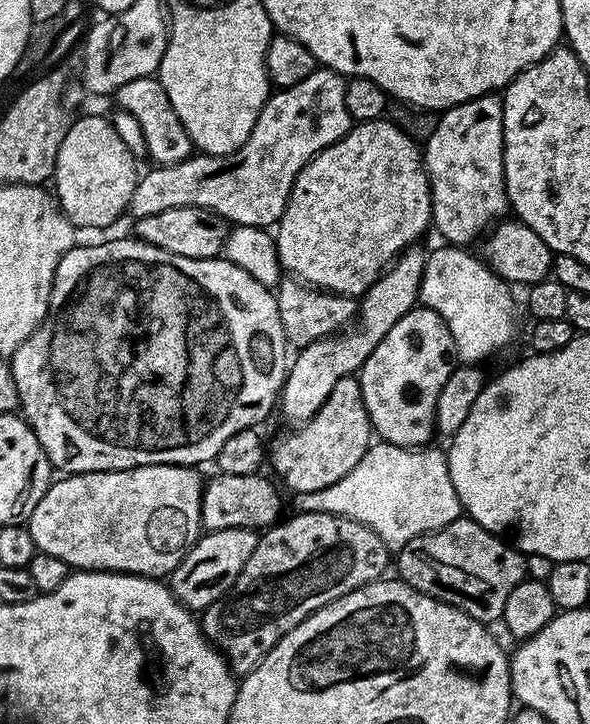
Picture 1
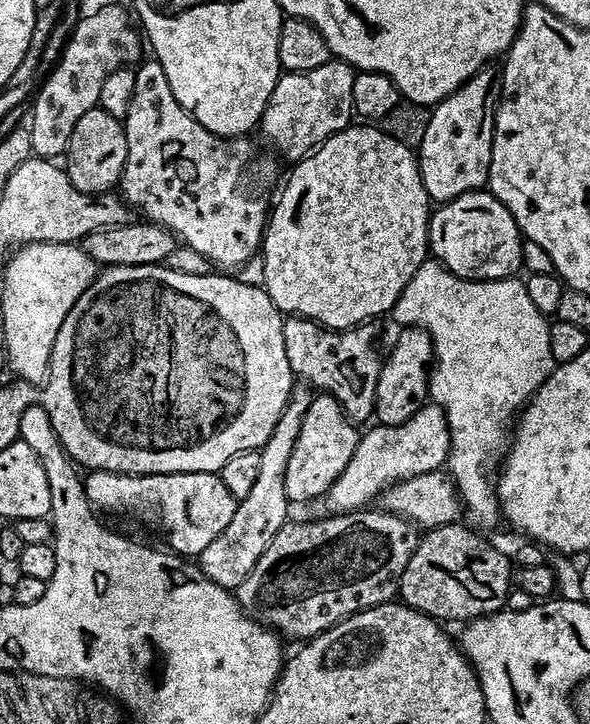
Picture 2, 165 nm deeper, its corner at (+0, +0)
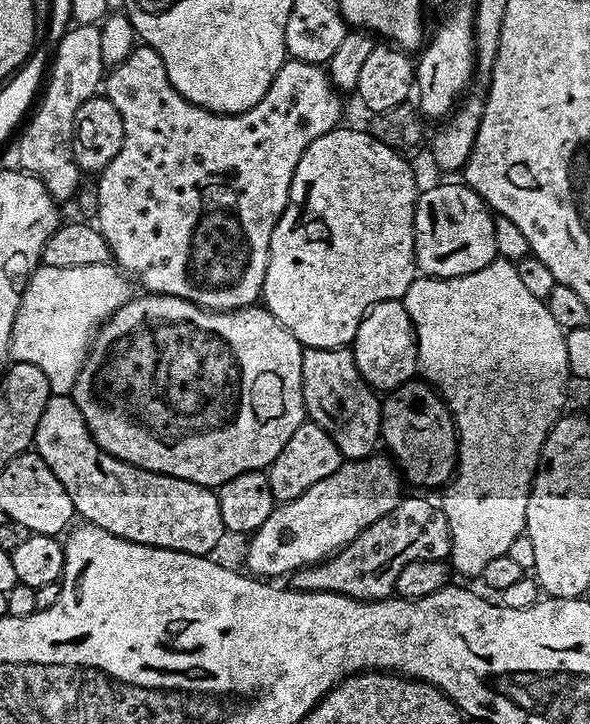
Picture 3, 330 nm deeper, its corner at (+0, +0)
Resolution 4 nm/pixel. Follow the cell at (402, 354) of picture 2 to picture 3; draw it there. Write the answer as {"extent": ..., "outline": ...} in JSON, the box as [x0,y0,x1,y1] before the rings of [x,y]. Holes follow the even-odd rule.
{"extent":[380,378,458,488],"outline":[[[413,378],[408,383],[389,391],[383,397],[380,406],[380,440],[388,449],[387,455],[398,465],[403,479],[420,488],[436,488],[447,485],[456,470],[456,453],[458,441],[456,439],[456,423],[448,412],[439,392],[431,384],[420,378]]]}

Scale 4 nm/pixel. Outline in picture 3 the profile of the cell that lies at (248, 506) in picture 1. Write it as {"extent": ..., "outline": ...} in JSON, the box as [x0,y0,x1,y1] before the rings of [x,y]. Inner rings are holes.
{"extent":[34,395,226,556],"outline":[[[71,395],[53,396],[38,420],[34,451],[62,482],[75,515],[130,542],[208,556],[226,536],[216,492],[194,482],[151,472],[114,458],[94,442]]]}

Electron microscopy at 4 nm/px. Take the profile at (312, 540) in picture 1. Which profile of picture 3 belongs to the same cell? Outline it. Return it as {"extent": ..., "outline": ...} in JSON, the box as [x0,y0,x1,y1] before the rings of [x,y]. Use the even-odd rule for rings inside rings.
{"extent":[290,495,451,600],"outline":[[[405,495],[390,514],[366,526],[333,556],[291,573],[290,584],[297,592],[333,592],[355,600],[386,600],[393,595],[402,566],[415,560],[449,559],[451,536],[448,519],[439,503],[431,504],[420,496]]]}

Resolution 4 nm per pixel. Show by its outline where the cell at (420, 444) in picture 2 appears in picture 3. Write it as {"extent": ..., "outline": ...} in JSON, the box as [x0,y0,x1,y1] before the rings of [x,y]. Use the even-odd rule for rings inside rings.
{"extent":[244,454,402,578],"outline":[[[373,454],[364,460],[350,460],[341,463],[330,478],[322,478],[322,482],[314,482],[306,494],[302,494],[293,500],[277,503],[273,508],[270,518],[258,526],[258,530],[251,533],[248,549],[244,552],[244,560],[248,563],[247,571],[257,578],[276,578],[272,576],[284,576],[307,568],[310,564],[318,564],[333,556],[339,548],[344,548],[349,542],[362,534],[366,526],[378,522],[382,514],[390,514],[394,506],[398,506],[402,499],[402,476],[397,465],[387,455]]]}

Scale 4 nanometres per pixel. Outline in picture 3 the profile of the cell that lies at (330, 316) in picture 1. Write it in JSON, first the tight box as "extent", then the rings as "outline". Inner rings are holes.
{"extent":[302,348,382,461],"outline":[[[304,348],[302,394],[307,419],[327,430],[345,461],[364,460],[377,451],[382,400],[364,380],[348,348]]]}

